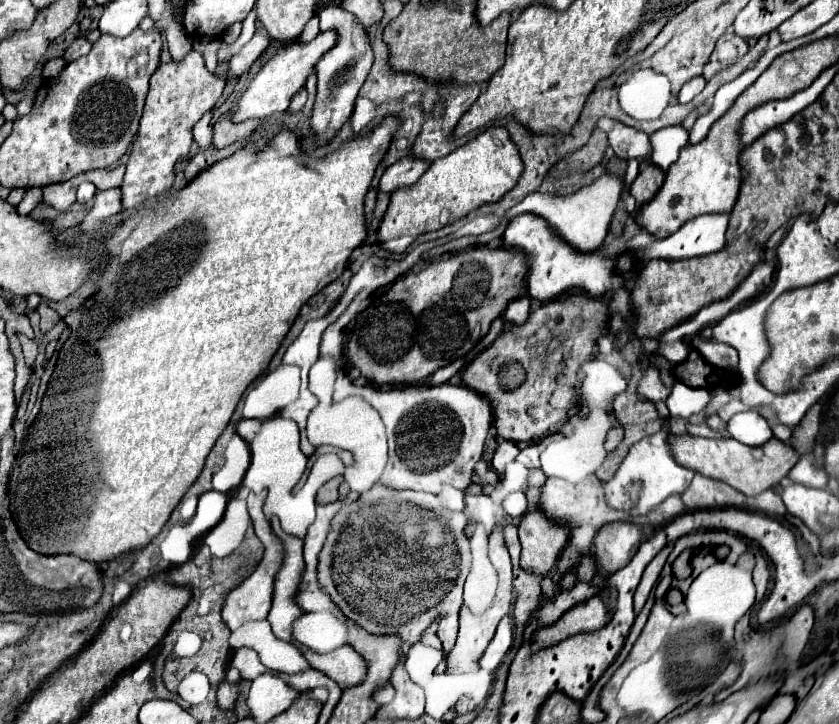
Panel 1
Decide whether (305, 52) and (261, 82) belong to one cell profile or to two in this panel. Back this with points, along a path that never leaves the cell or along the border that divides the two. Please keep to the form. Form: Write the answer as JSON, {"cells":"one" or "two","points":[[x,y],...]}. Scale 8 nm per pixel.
{"cells":"one","points":[[300,66],[275,77]]}

